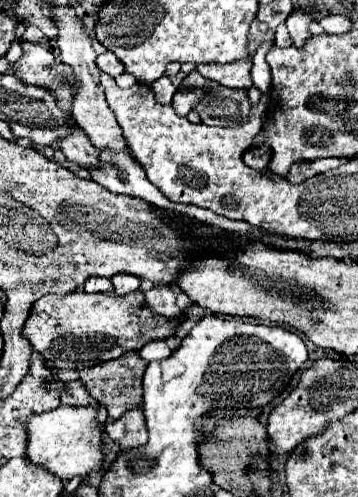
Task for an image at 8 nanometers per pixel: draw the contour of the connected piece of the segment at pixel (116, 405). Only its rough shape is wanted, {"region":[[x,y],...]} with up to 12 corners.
{"region":[[138,352],[84,368],[110,418],[142,406],[148,362]]}

